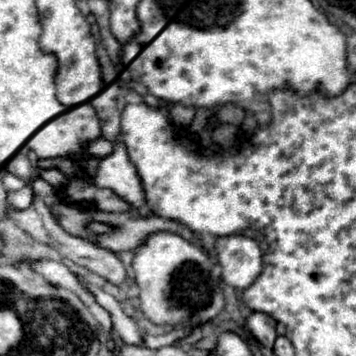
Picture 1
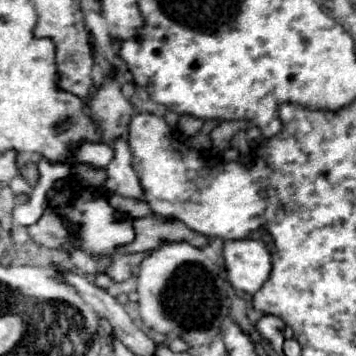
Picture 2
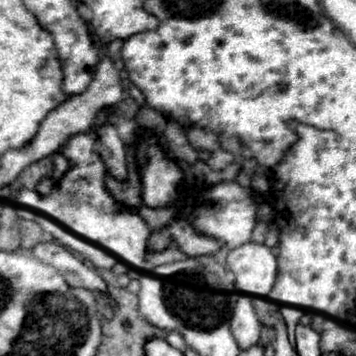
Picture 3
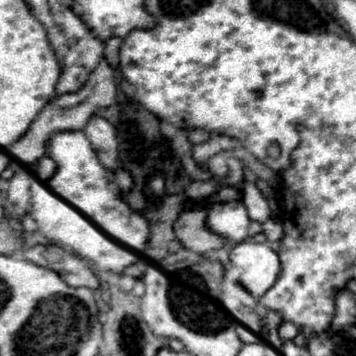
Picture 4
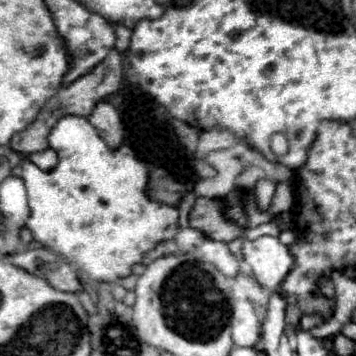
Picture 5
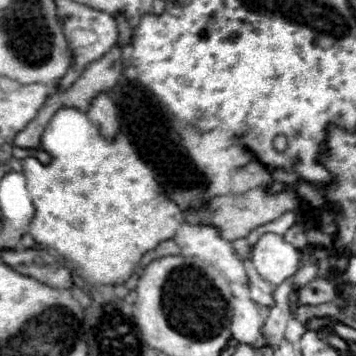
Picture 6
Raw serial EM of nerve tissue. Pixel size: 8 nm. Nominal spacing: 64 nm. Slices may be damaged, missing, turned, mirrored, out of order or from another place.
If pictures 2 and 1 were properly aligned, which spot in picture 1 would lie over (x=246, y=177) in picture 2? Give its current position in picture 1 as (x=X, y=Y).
(x=242, y=172)

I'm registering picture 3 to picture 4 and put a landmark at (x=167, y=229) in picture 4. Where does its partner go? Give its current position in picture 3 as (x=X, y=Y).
(x=173, y=229)

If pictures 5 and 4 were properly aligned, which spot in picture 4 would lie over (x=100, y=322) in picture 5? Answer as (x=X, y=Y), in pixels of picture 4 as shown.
(x=108, y=313)

